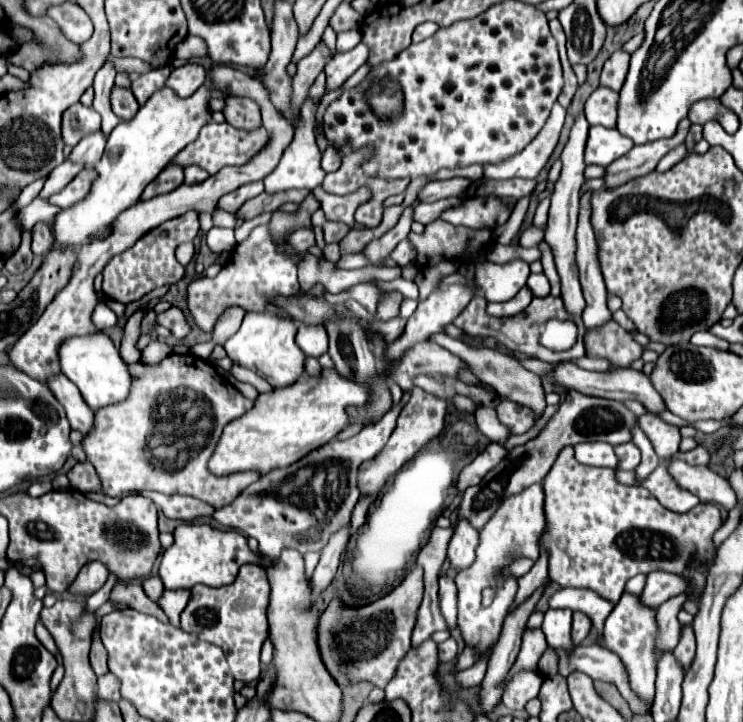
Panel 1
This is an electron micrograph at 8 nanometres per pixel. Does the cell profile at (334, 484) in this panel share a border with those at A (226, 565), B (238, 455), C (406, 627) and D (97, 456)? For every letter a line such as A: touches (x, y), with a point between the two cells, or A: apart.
A: touches (234, 529)
B: touches (298, 459)
C: apart
D: touches (239, 494)

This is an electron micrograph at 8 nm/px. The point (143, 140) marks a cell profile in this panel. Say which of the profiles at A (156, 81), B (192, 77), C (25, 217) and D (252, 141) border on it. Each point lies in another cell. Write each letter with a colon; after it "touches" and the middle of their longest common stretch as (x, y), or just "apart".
A: touches (152, 95)
B: touches (183, 96)
C: touches (55, 216)
D: touches (192, 141)

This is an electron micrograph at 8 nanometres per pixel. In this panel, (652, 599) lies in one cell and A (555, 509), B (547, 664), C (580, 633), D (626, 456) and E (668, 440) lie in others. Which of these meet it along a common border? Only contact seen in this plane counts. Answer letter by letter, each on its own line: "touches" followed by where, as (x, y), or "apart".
A: touches (673, 573)
B: apart
C: apart
D: apart
E: apart

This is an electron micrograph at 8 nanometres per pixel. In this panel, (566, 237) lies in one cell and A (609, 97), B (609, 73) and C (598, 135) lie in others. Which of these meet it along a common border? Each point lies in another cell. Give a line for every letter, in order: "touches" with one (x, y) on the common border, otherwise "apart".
A: touches (586, 120)
B: apart
C: touches (584, 147)

